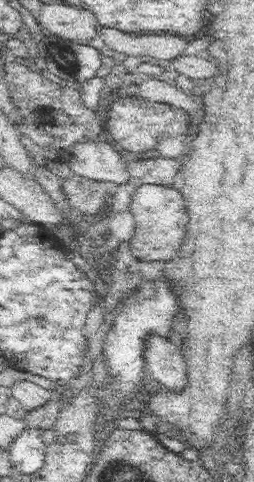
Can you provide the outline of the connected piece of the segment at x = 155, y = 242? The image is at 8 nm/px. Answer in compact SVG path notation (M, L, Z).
M142 184L132 195L130 207L136 227L134 236L129 241L133 255L144 261L166 261L175 256L187 236L187 222L189 222L187 205L181 192L171 185Z

